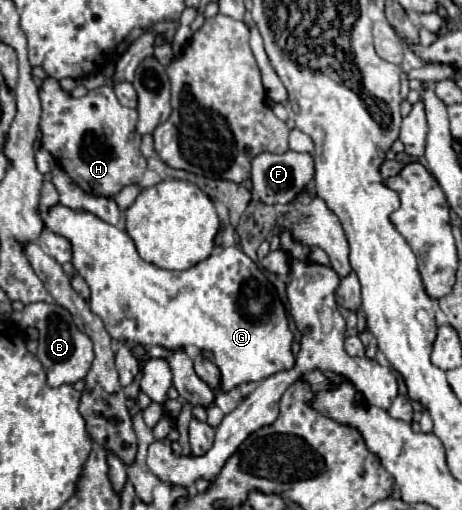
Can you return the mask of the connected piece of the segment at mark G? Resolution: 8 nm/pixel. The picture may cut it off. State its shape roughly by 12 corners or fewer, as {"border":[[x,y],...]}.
{"border":[[54,204],[112,338],[210,350],[222,388],[294,366],[274,286],[240,248],[188,270]]}

